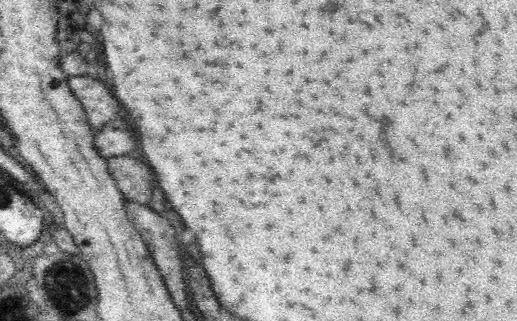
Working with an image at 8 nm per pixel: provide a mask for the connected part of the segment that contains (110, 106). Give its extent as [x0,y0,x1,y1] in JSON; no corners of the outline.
[67,73,121,133]

